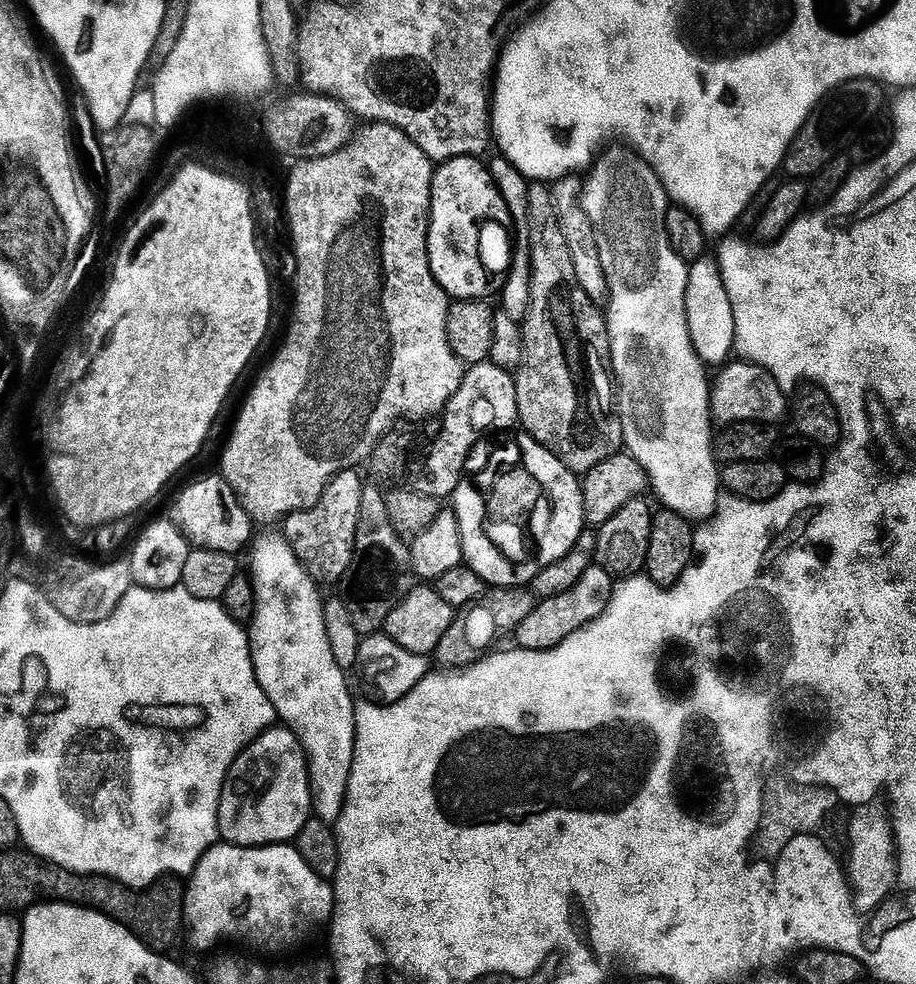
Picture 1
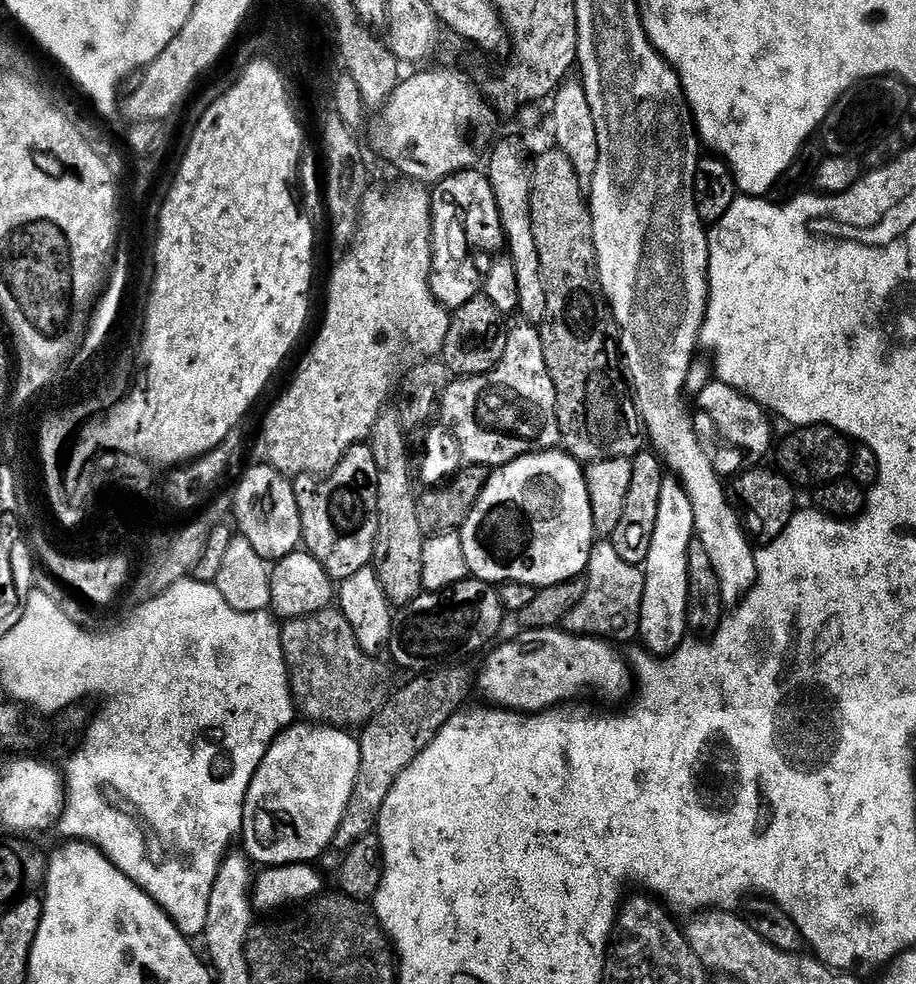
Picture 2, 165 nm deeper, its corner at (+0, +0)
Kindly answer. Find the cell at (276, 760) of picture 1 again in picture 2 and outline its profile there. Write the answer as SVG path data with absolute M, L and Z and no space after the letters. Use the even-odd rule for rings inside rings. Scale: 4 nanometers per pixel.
M293 723L266 750L266 758L262 758L244 799L243 851L249 861L260 866L316 862L328 847L333 847L342 814L346 814L350 794L354 794L354 782L360 769L359 739L343 732L348 730L340 726L307 728L300 723Z

